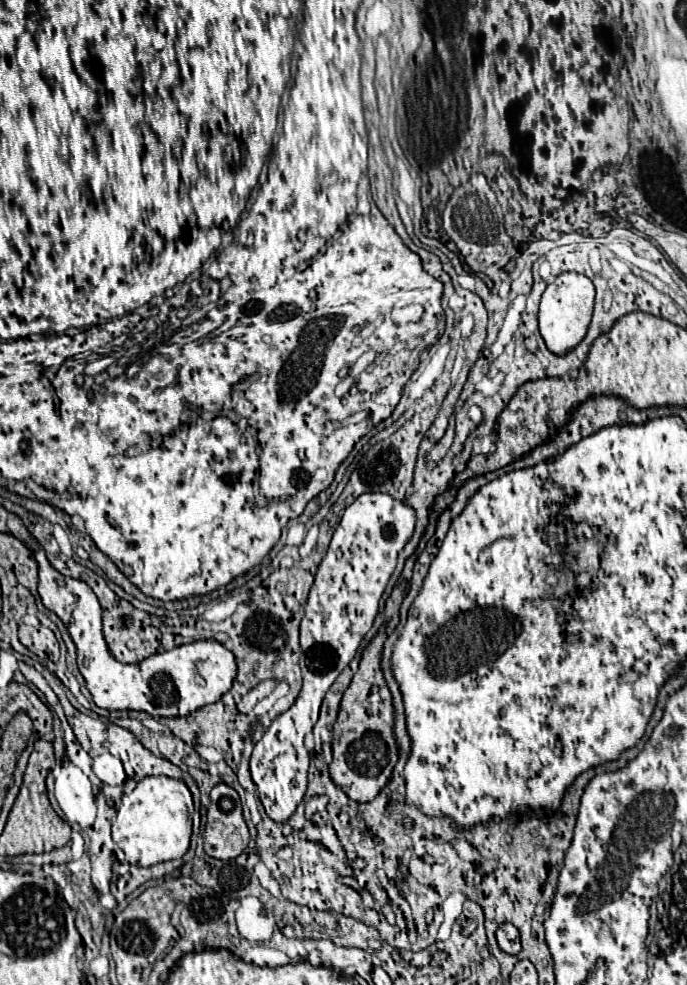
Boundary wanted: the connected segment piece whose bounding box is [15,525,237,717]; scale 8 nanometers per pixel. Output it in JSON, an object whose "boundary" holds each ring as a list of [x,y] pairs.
{"boundary":[[[19,525],[15,537],[33,551],[33,557],[39,563],[39,597],[43,605],[67,625],[73,643],[77,645],[79,671],[85,677],[87,689],[91,691],[97,707],[109,711],[147,711],[151,717],[185,717],[199,707],[217,703],[231,691],[237,677],[237,661],[235,655],[219,641],[193,641],[189,645],[151,655],[137,665],[119,663],[107,649],[101,625],[101,605],[93,589],[89,589],[85,581],[65,577],[53,569],[43,547],[25,525]]]}

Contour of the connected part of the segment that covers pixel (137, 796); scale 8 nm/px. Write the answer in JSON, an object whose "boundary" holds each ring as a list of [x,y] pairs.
{"boundary":[[[145,777],[131,793],[123,795],[123,803],[113,823],[113,841],[123,849],[131,865],[149,867],[161,861],[179,859],[189,849],[192,835],[189,812],[193,809],[191,791],[183,781],[171,777]]]}

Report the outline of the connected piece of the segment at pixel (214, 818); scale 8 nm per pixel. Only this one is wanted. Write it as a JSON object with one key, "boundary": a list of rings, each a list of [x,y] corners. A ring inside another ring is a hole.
{"boundary":[[[225,783],[215,785],[211,791],[203,841],[205,853],[223,861],[241,855],[249,843],[249,831],[243,821],[239,795]]]}

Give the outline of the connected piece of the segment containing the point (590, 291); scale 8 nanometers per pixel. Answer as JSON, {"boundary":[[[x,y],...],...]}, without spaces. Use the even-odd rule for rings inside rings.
{"boundary":[[[561,273],[551,285],[547,285],[541,297],[539,331],[551,353],[565,355],[583,341],[593,317],[593,301],[595,301],[595,287],[585,275]]]}

